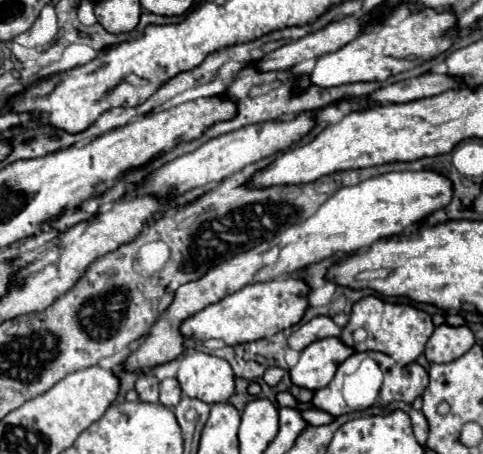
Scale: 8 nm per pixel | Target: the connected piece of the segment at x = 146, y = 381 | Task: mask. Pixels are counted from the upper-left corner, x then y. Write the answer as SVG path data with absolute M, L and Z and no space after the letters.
M140 375L134 385L140 401L158 403L158 379L156 375Z

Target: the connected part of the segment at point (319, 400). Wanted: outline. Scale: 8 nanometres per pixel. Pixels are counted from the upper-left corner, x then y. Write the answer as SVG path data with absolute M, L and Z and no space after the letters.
M338 371L336 377L332 379L332 383L328 387L314 391L312 401L310 401L314 409L326 411L332 417L338 417L338 415L348 413L348 405L344 403L342 395L340 395L340 375L344 375L344 371Z

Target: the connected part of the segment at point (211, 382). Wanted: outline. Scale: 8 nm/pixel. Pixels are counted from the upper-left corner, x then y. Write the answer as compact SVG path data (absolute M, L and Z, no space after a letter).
M196 349L182 355L176 379L184 395L208 405L224 403L234 393L234 373L230 363Z

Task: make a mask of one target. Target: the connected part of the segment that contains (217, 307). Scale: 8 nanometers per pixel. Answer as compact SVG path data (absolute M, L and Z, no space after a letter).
M286 277L286 279L268 281L268 283L248 285L238 293L232 293L222 301L208 305L204 311L184 321L180 331L190 339L214 337L214 339L224 339L228 345L258 341L300 323L308 309L308 295L310 295L310 285L300 277Z

